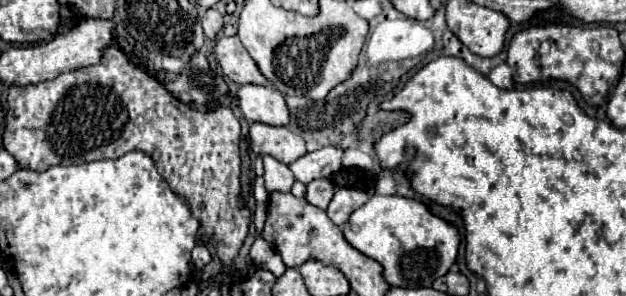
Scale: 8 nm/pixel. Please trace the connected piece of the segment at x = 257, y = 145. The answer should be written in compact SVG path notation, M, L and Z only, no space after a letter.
M264 123L250 125L252 151L256 155L272 155L274 159L290 165L292 161L306 155L306 141L292 133L288 127L272 127Z

